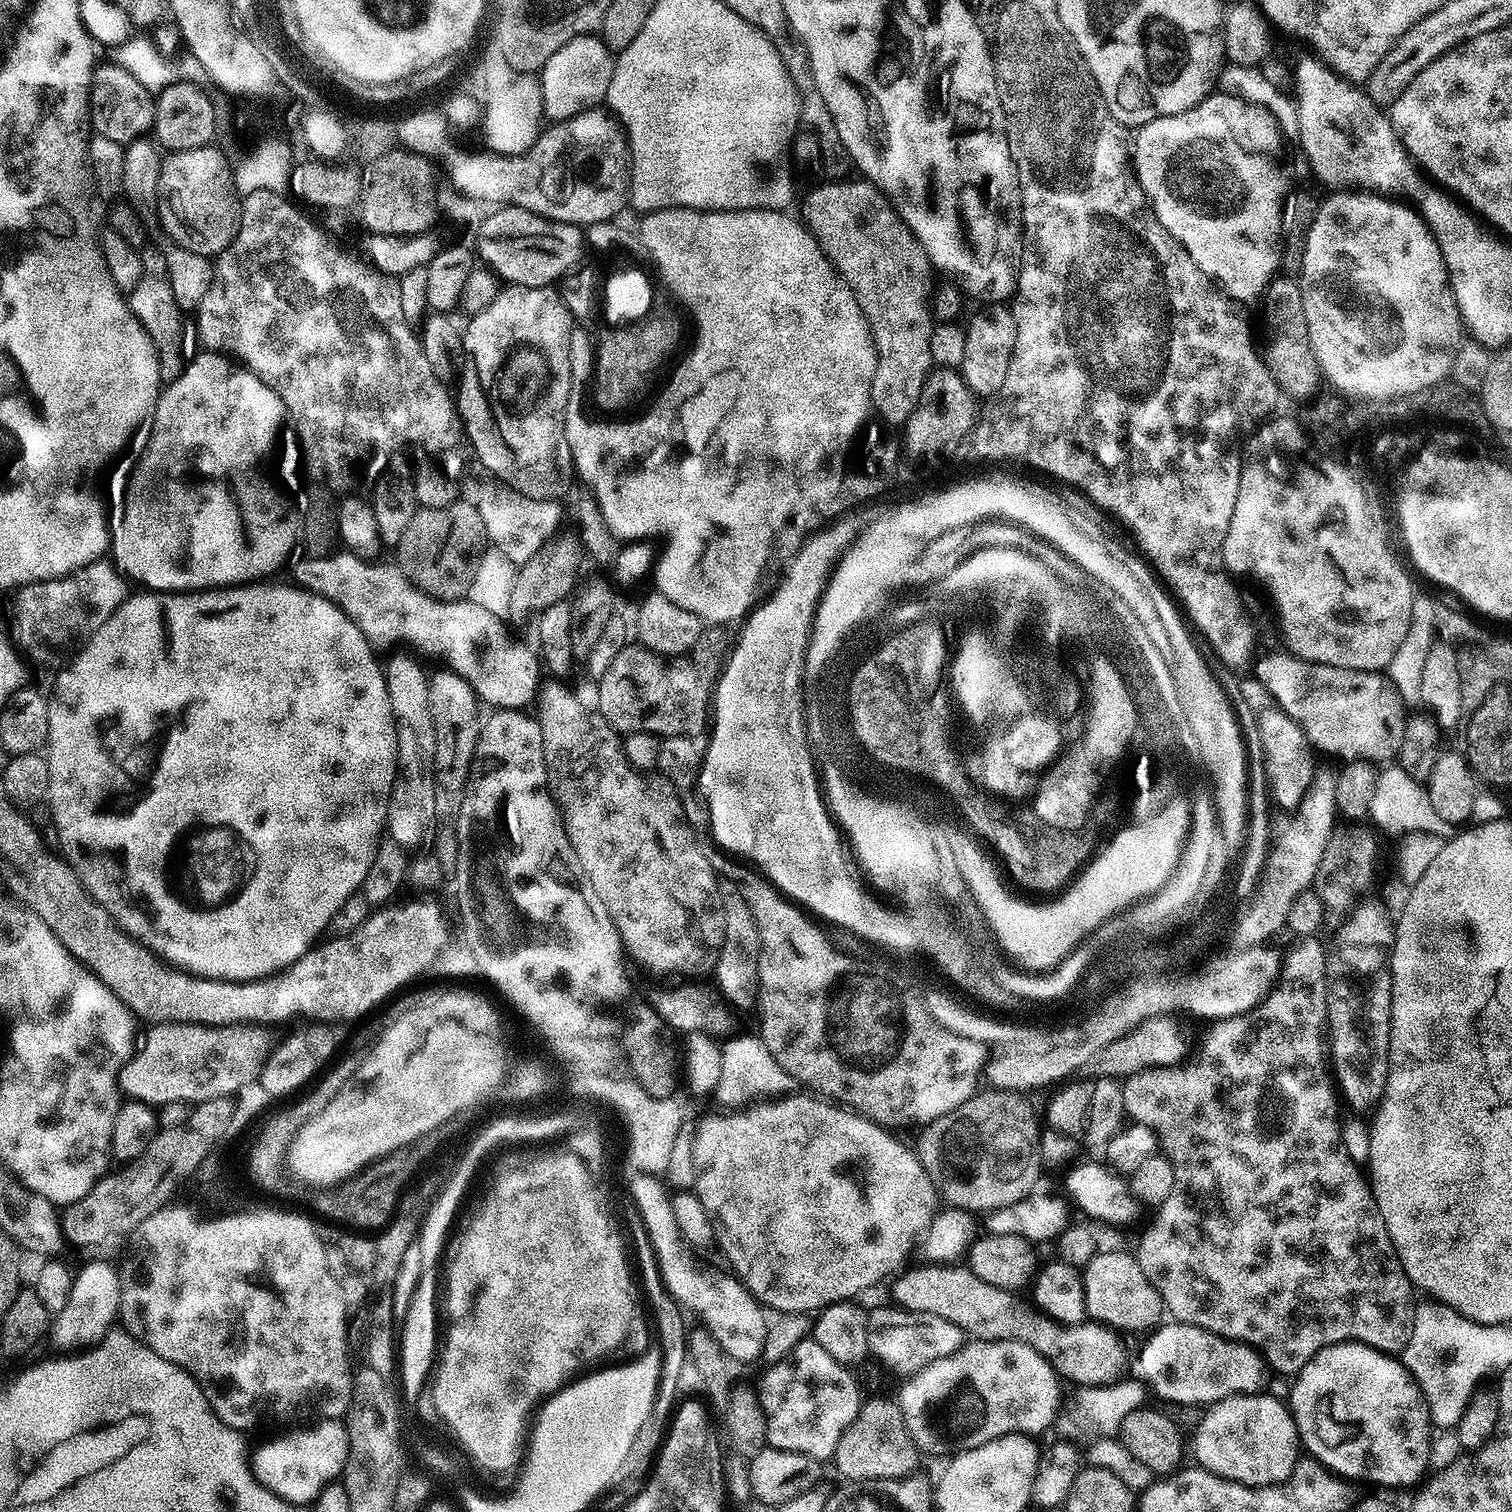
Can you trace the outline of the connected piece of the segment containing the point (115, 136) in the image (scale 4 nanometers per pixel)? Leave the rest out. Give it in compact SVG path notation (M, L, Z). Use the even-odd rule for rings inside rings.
M100 62L92 69L91 75L92 86L88 90L88 115L91 131L95 135L110 138L110 142L127 145L153 131L156 122L156 101L153 93L148 92L146 86L142 86L142 82L138 82L138 78L130 74L130 70L118 66L115 62L108 62L108 64Z

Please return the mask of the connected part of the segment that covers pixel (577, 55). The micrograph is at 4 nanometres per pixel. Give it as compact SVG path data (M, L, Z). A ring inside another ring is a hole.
M599 35L579 36L562 50L550 54L542 74L539 76L544 115L549 121L568 120L587 110L605 103L612 77L614 53Z

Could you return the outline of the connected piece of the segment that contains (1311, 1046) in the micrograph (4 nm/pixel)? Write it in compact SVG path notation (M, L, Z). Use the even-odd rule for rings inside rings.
M1319 935L1305 936L1297 939L1295 941L1297 944L1293 946L1289 954L1286 954L1286 957L1283 959L1283 965L1280 967L1279 979L1273 984L1272 988L1269 989L1262 1001L1248 1011L1241 1011L1239 1013L1240 1016L1228 1014L1211 1025L1213 1028L1209 1032L1208 1037L1205 1038L1204 1045L1200 1048L1200 1060L1194 1061L1193 1064L1185 1063L1183 1066L1143 1069L1141 1072L1134 1072L1133 1075L1127 1077L1122 1084L1124 1090L1125 1113L1127 1113L1135 1123L1146 1124L1156 1131L1158 1144L1162 1149L1163 1155L1168 1156L1174 1166L1174 1190L1170 1190L1170 1198L1166 1198L1166 1202L1162 1202L1158 1206L1158 1209L1155 1211L1157 1214L1153 1224L1141 1234L1140 1241L1137 1242L1136 1249L1134 1249L1134 1255L1138 1262L1138 1266L1142 1266L1142 1274L1146 1274L1146 1278L1150 1278L1150 1286L1154 1286L1154 1290L1158 1290L1158 1294L1162 1298L1167 1315L1171 1317L1173 1321L1182 1324L1193 1324L1202 1330L1210 1330L1214 1334L1225 1336L1227 1340L1239 1340L1246 1343L1260 1353L1265 1365L1267 1365L1273 1373L1287 1378L1295 1377L1296 1373L1300 1371L1300 1367L1304 1365L1315 1352L1322 1350L1331 1344L1355 1342L1357 1344L1370 1346L1379 1352L1400 1354L1407 1344L1407 1339L1410 1338L1414 1309L1414 1301L1412 1302L1414 1285L1412 1281L1409 1280L1407 1274L1404 1273L1404 1265L1400 1263L1396 1248L1390 1242L1388 1226L1382 1222L1380 1209L1376 1206L1376 1199L1372 1197L1372 1192L1369 1183L1366 1181L1365 1173L1364 1176L1360 1173L1363 1172L1361 1165L1355 1164L1350 1158L1350 1154L1346 1154L1346 1146L1342 1142L1342 1134L1340 1133L1342 1116L1339 1116L1339 1114L1336 1113L1338 1092L1334 1087L1334 1076L1330 1071L1329 1057L1326 1055L1326 1025L1328 1023L1328 952L1326 951L1326 944L1324 948L1324 944L1320 939L1321 937Z

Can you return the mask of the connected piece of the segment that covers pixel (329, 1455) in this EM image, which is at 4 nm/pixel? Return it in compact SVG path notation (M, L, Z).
M320 1420L313 1428L300 1426L297 1432L288 1432L285 1436L276 1436L265 1444L255 1445L250 1456L252 1472L275 1496L281 1496L291 1504L311 1505L321 1489L328 1483L335 1481L344 1471L344 1464L347 1462L348 1454L348 1429L340 1420Z

